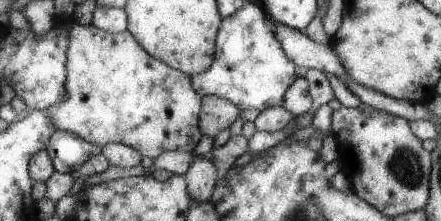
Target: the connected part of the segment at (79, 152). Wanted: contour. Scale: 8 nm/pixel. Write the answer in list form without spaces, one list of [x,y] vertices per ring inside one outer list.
[[[58,130],[49,139],[46,151],[49,153],[56,172],[73,174],[81,169],[91,157],[103,154],[103,146],[93,145],[79,135],[67,130]]]

